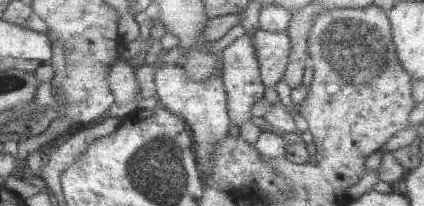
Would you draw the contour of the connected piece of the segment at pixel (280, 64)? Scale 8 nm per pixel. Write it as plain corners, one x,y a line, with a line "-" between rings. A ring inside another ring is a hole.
259,29
256,36
264,83
276,89
281,78
285,80
286,72
291,66
293,39
287,31
275,33
264,29

